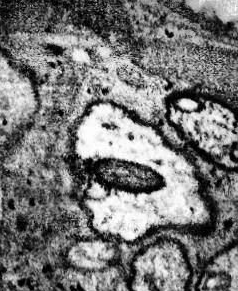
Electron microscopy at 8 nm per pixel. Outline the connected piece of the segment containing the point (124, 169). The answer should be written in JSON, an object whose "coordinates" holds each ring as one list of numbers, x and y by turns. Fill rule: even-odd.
{"coordinates":[[93,103,87,107,87,111,81,115,81,119,71,129,71,167,77,177,77,187,73,191,73,197,81,203,81,207,91,217,91,229,101,237,115,237,119,241,133,243,147,235,151,229,157,227,201,227,211,221,211,209,209,203,201,195,201,179,195,173,193,161,181,153,175,151,165,143,161,133,151,127,139,123,131,113,123,111,121,107,113,103],[97,173,97,177,107,187,109,193,103,199,87,199,85,189,89,187,89,181]]}

